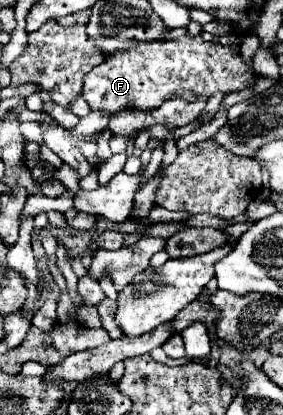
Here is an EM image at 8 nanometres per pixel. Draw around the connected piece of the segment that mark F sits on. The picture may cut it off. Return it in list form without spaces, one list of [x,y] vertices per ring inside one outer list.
[[[184,36],[174,40],[137,44],[125,52],[115,52],[105,64],[95,66],[83,84],[83,98],[91,110],[105,110],[117,114],[121,110],[157,110],[163,102],[191,90],[197,98],[213,96],[217,92],[231,94],[251,88],[255,80],[239,52],[233,52],[219,42],[205,42],[201,36]]]

